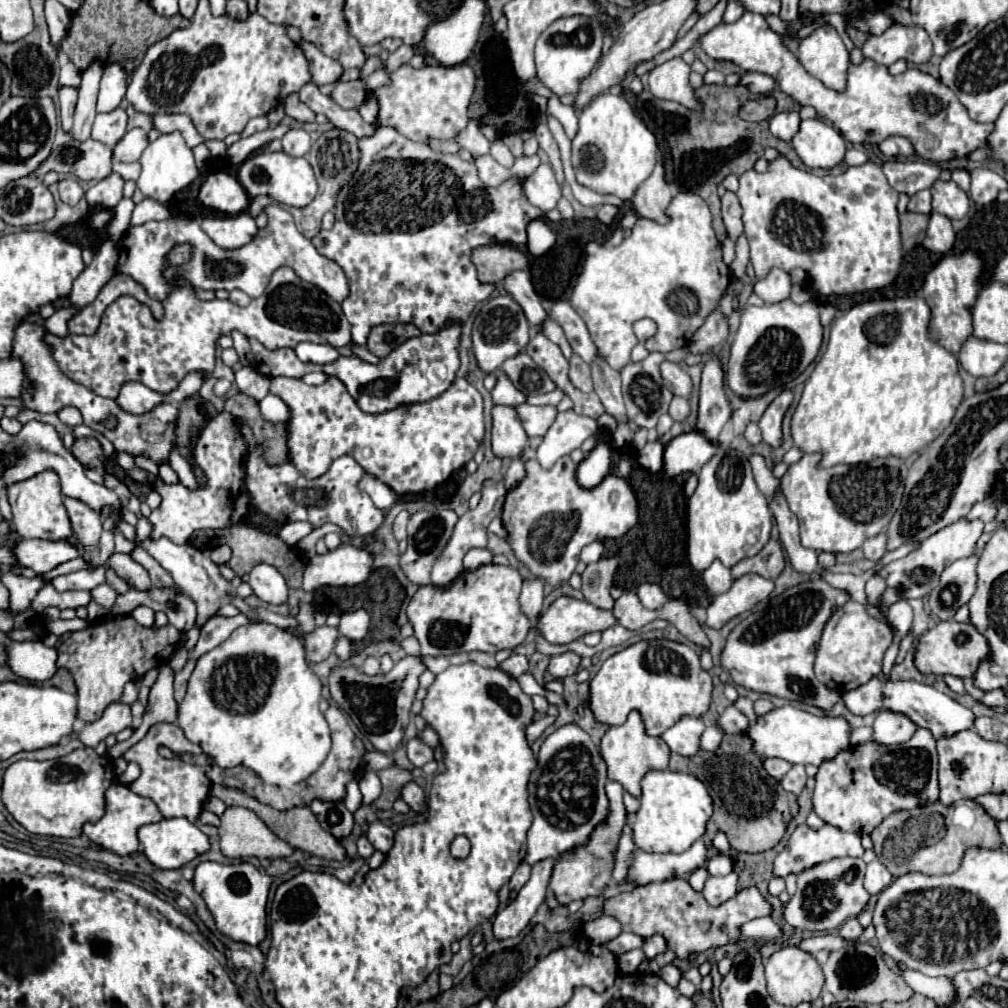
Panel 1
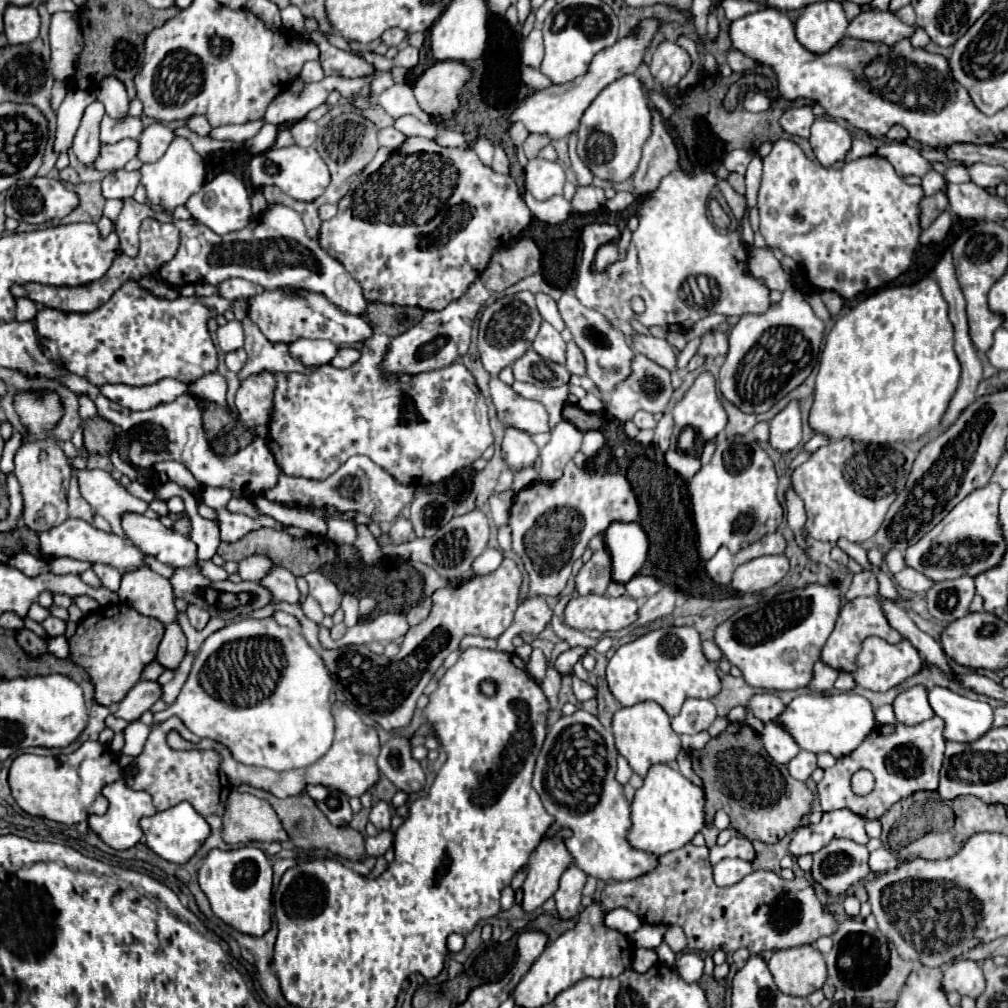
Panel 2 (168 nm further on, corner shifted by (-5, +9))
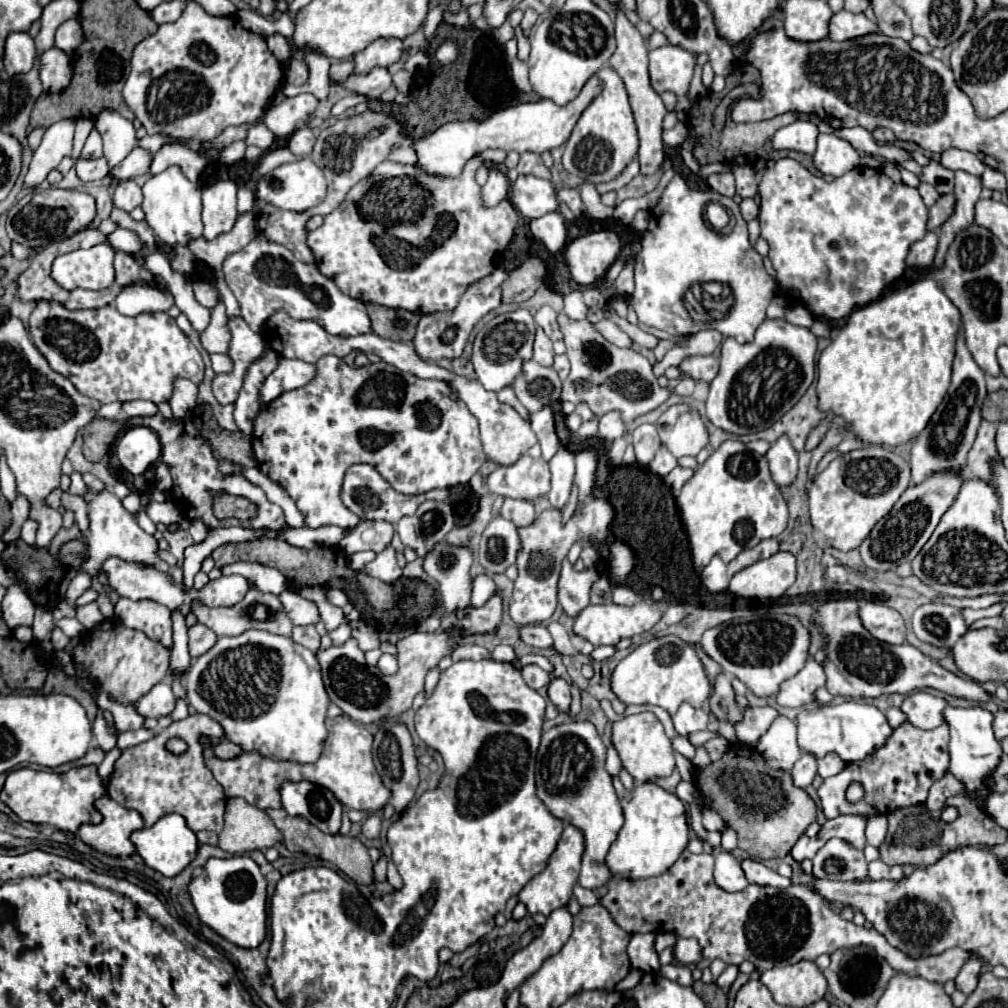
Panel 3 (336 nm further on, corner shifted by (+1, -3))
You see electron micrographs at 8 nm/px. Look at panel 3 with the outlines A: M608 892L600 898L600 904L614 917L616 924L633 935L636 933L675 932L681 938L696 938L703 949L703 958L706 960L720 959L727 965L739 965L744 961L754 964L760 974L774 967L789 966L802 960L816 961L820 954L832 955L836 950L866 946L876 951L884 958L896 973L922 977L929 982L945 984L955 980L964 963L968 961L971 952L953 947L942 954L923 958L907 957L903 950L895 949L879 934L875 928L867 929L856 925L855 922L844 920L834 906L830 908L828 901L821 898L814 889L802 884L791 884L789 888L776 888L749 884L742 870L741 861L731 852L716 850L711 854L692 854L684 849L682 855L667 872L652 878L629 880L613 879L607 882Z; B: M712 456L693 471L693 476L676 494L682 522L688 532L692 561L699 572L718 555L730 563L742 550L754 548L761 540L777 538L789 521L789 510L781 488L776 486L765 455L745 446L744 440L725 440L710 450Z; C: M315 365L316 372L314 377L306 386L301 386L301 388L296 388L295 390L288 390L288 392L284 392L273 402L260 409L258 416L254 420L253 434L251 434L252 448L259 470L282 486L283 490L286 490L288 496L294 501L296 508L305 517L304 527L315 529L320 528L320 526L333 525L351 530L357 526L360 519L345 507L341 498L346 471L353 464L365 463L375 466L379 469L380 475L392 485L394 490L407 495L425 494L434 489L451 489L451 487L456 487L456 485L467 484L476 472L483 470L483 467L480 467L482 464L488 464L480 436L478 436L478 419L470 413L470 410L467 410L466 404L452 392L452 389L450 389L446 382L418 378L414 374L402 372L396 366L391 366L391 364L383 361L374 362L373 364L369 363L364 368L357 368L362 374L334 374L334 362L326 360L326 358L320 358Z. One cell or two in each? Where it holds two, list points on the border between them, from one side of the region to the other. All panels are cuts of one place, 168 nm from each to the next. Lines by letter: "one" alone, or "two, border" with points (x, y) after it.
A: two, border (713, 855), (712, 876), (718, 885), (727, 891), (738, 891), (749, 885)
B: one
C: one

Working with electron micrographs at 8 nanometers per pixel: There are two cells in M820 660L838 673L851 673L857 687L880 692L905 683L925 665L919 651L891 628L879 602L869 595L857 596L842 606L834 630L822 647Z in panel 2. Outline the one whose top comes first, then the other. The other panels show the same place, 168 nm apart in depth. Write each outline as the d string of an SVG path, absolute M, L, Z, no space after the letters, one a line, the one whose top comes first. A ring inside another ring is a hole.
M857 596L842 606L836 624L834 625L834 630L832 630L828 641L822 647L820 655L821 662L828 664L830 668L834 668L838 673L852 673L852 671L856 670L857 656L860 654L863 640L870 636L882 638L888 643L897 643L903 640L901 634L888 624L888 619L874 596Z
M870 636L863 640L860 654L857 656L856 670L852 671L851 675L854 681L857 681L857 687L868 689L868 691L885 692L889 688L899 686L900 683L905 683L924 665L925 660L907 638L897 643L888 643L882 638Z

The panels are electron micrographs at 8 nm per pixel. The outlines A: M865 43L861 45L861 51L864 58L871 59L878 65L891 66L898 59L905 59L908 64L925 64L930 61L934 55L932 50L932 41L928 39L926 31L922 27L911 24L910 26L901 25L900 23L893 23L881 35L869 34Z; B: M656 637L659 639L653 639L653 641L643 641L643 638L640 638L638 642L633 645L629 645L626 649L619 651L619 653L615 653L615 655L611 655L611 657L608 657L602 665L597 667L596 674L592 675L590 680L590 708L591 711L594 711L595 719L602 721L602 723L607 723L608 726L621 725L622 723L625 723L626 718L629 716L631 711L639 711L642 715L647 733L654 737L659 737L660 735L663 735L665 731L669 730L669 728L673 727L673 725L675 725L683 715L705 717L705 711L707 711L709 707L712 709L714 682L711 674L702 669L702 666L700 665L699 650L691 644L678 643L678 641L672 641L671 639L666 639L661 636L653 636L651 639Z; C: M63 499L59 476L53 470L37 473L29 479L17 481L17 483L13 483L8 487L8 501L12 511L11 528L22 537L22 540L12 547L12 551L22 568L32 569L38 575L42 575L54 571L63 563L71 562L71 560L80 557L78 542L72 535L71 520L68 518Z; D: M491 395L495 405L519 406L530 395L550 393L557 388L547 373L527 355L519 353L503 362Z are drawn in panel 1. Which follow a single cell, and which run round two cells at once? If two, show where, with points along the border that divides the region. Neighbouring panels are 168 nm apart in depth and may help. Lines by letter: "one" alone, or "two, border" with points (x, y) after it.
A: one
B: one
C: two, border (22, 540), (28, 538), (49, 540), (65, 538), (77, 546)
D: two, border (500, 370), (516, 388), (527, 396)

